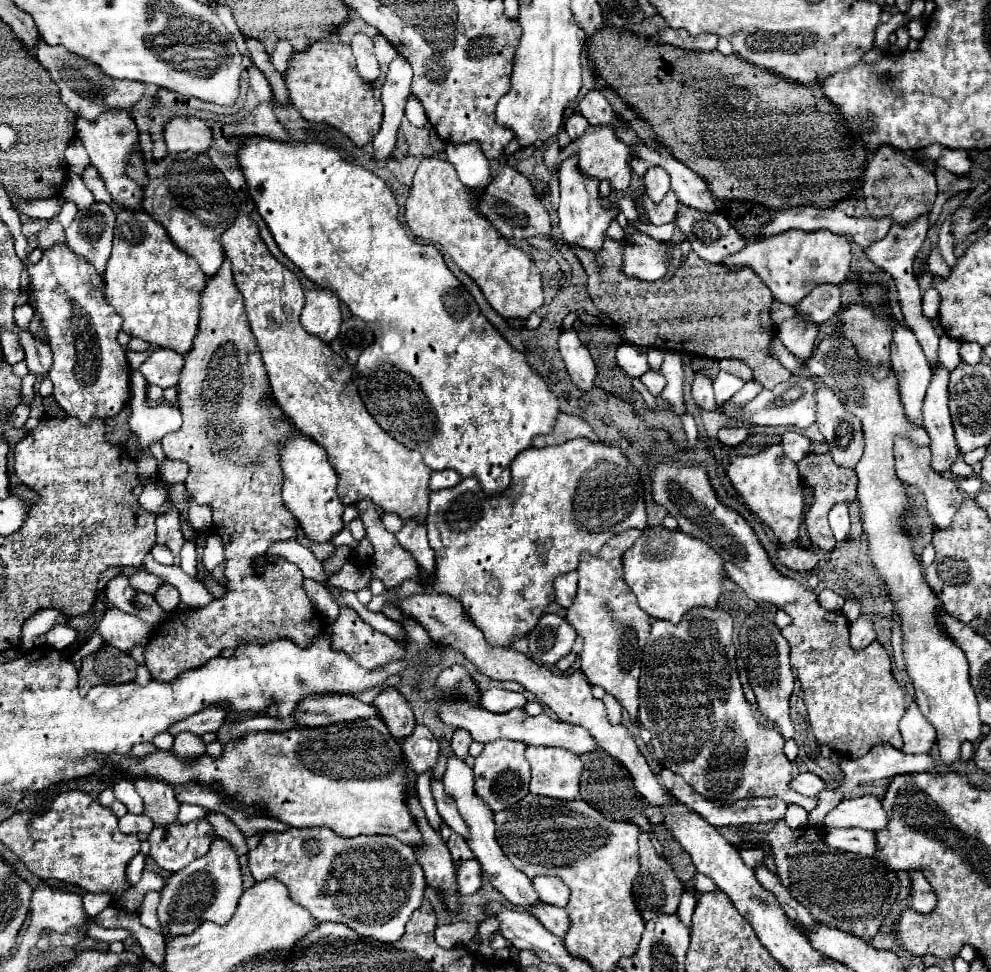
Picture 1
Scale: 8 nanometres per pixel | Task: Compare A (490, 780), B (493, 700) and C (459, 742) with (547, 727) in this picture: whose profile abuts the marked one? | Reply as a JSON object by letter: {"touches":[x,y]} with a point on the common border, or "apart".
{"A":{"touches":[508,739]},"B":{"touches":[502,712]},"C":{"touches":[466,730]}}

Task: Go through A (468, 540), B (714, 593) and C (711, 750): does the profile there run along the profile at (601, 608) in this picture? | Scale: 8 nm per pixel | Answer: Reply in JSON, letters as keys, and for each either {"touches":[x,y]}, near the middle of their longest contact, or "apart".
{"A":{"touches":[603,543]},"B":{"touches":[627,584]},"C":{"touches":[646,640]}}

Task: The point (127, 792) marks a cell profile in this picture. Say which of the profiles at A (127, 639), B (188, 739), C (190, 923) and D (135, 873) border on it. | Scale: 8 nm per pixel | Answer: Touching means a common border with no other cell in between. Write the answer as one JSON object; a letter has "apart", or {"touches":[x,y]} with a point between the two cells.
{"A":"apart","B":"apart","C":"apart","D":"apart"}

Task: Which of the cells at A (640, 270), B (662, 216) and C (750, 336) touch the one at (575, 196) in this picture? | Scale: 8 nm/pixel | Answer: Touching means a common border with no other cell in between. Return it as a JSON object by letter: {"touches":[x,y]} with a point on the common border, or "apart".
{"A":{"touches":[651,236]},"B":{"touches":[660,225]},"C":{"touches":[589,249]}}

